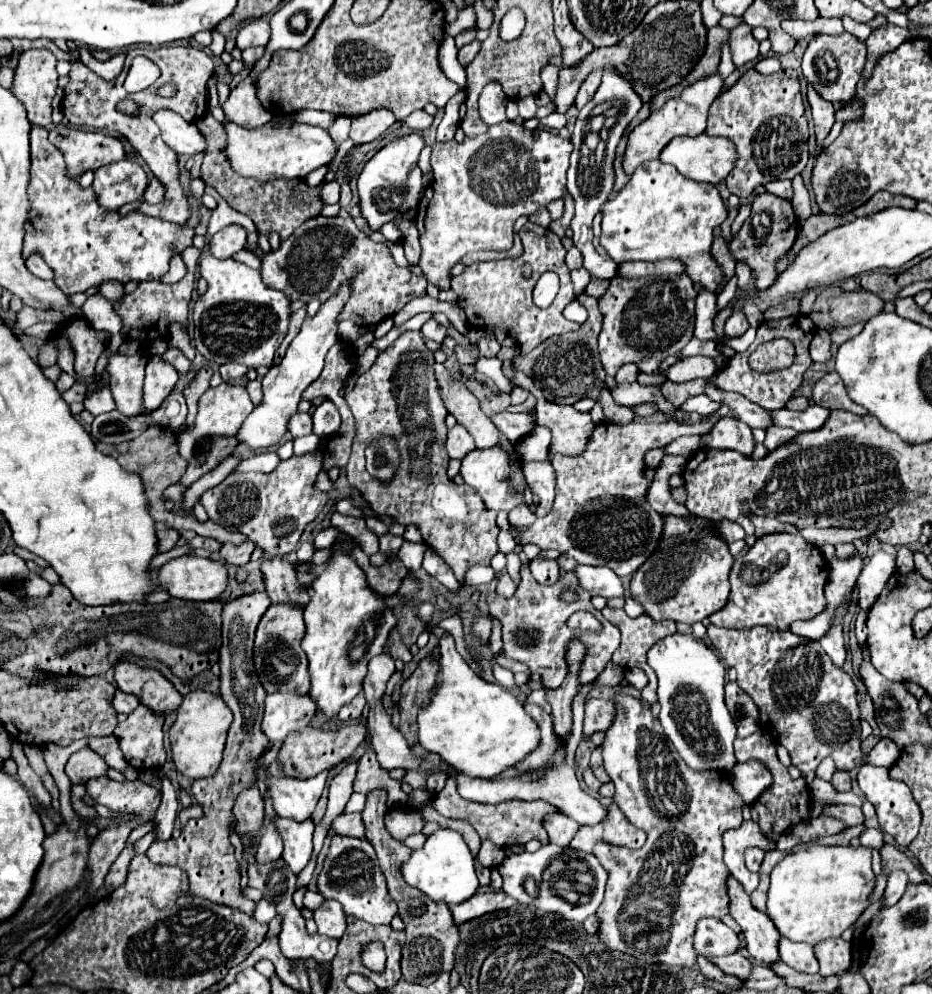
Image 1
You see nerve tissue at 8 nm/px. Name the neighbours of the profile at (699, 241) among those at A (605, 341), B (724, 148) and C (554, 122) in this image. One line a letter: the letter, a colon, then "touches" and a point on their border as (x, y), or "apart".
A: touches (691, 279)
B: touches (683, 174)
C: apart

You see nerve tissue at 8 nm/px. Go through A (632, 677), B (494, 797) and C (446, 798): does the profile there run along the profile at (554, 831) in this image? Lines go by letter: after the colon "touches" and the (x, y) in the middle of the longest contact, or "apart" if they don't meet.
A: apart
B: touches (570, 817)
C: touches (543, 825)

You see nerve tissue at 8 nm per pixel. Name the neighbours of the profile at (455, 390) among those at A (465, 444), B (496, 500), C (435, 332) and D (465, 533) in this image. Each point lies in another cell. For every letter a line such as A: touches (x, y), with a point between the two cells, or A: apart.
A: touches (469, 433)
B: touches (490, 447)
C: apart
D: touches (438, 389)

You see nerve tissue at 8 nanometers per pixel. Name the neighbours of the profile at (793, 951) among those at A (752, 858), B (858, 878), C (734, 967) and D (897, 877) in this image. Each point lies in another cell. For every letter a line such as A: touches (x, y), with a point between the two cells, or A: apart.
A: apart
B: touches (798, 942)
C: apart
D: apart

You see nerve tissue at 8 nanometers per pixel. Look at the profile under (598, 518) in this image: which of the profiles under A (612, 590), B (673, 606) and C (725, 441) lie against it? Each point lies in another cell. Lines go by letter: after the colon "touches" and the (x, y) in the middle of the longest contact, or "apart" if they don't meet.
A: touches (602, 565)
B: touches (656, 548)
C: touches (713, 427)

